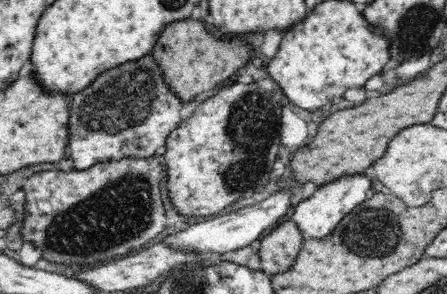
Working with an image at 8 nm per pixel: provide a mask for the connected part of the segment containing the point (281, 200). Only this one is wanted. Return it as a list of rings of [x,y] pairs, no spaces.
[[[288,190],[276,191],[270,195],[270,198],[262,200],[254,206],[243,207],[225,215],[214,214],[212,220],[191,225],[186,230],[168,235],[161,242],[170,245],[172,249],[194,251],[194,253],[216,252],[216,254],[224,254],[230,250],[244,248],[254,240],[258,240],[262,234],[270,233],[280,222],[283,222],[286,210],[290,208],[290,196],[292,193],[290,194]]]

